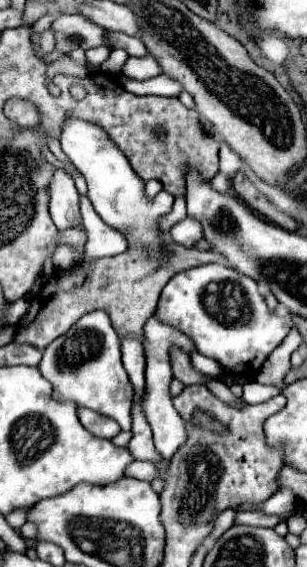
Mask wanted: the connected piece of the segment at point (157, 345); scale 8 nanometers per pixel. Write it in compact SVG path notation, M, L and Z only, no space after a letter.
M152 316L146 326L144 326L144 352L146 352L146 400L144 400L144 412L148 418L148 424L154 432L154 446L156 450L170 460L184 444L188 438L186 426L182 416L176 412L176 408L172 406L172 396L168 394L168 384L172 380L172 370L170 370L170 348L178 346L182 350L188 350L188 354L194 350L194 344L190 342L190 338L186 338L184 334L178 334L178 330L174 330L172 326L166 324L158 324L158 318Z

